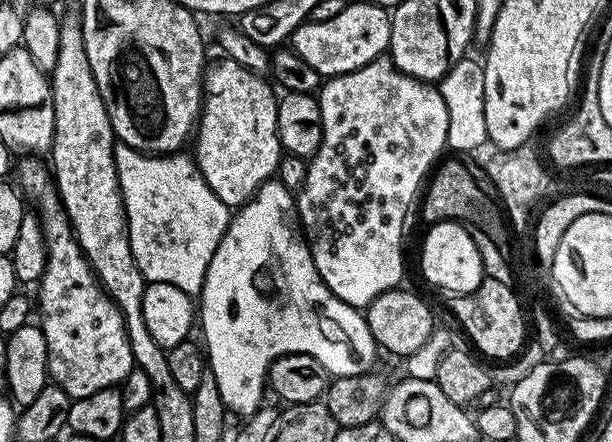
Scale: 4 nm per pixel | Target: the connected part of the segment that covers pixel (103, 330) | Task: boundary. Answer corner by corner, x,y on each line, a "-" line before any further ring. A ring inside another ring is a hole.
36,158
21,160
24,161
20,164
18,188
29,201
32,199
36,203
35,211
44,228
48,247
46,270
38,282
38,323
46,338
48,374
51,383
66,390
73,400
81,400
90,394
98,394
98,390
124,383
134,367
130,342
118,306
104,293
99,278
89,266
76,235
72,233
72,223
60,204
60,195
56,193
49,169
45,165
43,168

